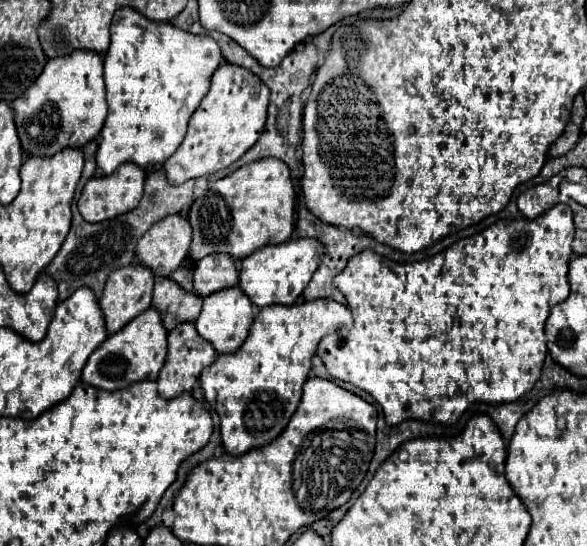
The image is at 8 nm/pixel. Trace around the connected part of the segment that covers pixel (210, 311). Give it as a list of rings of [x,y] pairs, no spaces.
[[[233,286],[233,288],[223,288],[219,292],[213,292],[205,298],[203,302],[203,310],[199,314],[199,318],[195,320],[195,326],[197,326],[197,332],[205,338],[205,340],[211,340],[211,344],[215,346],[215,350],[219,354],[229,354],[229,352],[235,352],[237,348],[241,348],[241,344],[245,342],[247,338],[247,332],[249,332],[249,326],[253,322],[253,304],[249,300],[249,296],[245,296],[245,292],[241,292],[239,286]]]

